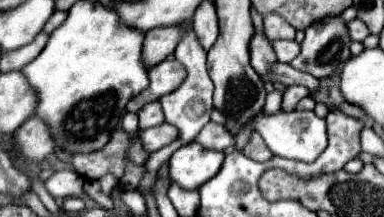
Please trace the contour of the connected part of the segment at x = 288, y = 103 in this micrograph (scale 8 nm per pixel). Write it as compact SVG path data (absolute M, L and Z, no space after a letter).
M288 86L288 88L284 90L282 110L284 110L284 112L292 112L292 110L296 108L298 100L304 98L304 96L308 96L308 94L310 94L310 92L308 92L304 86Z

